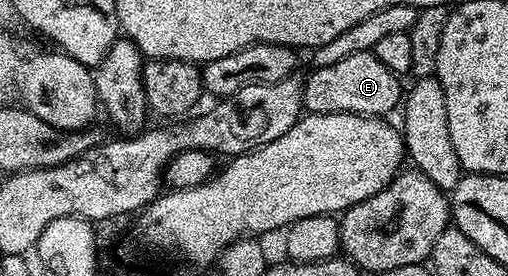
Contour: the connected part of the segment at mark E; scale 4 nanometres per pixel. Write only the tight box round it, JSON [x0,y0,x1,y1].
[302,52,404,116]

